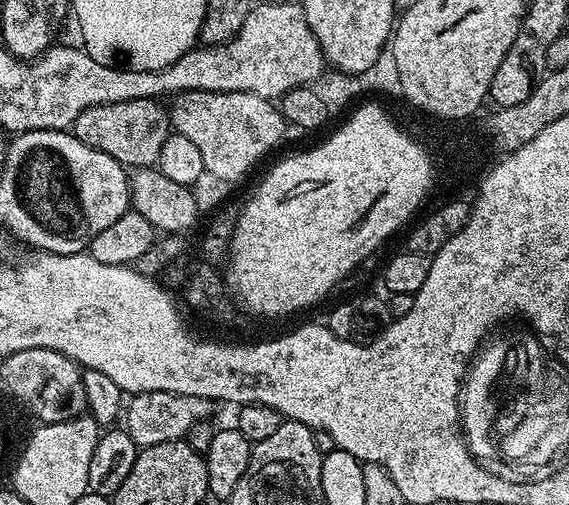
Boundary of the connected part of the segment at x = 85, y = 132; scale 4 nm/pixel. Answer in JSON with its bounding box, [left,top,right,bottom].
[73,99,173,169]

